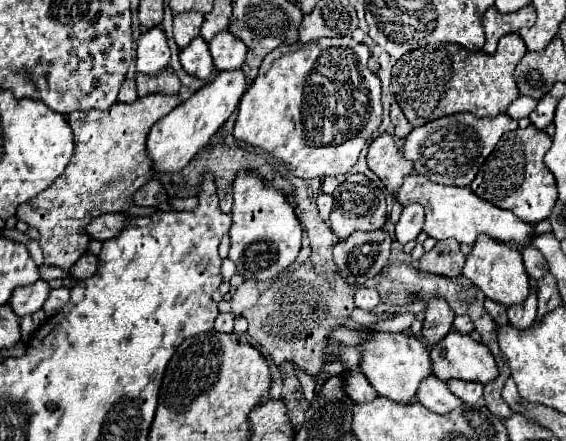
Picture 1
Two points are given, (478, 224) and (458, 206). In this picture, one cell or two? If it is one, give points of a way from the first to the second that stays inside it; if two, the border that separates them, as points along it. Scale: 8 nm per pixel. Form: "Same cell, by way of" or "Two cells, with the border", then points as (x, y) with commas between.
Same cell, by way of (472, 213)

